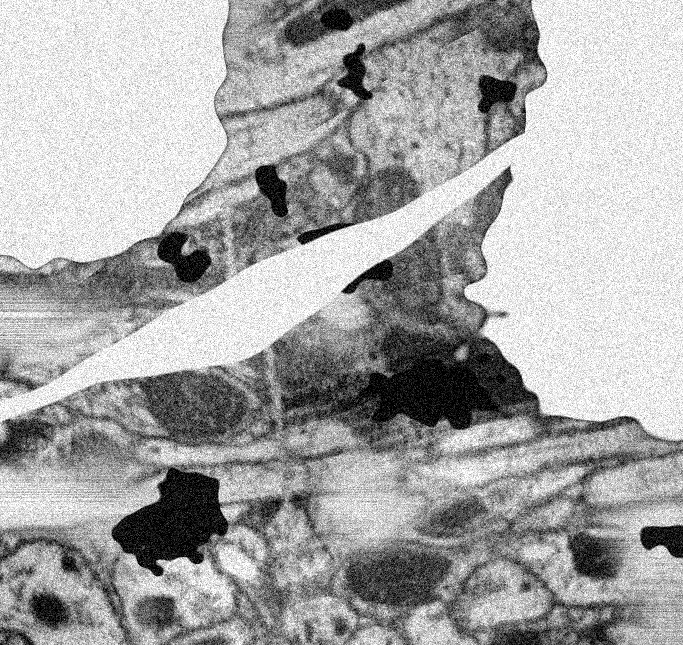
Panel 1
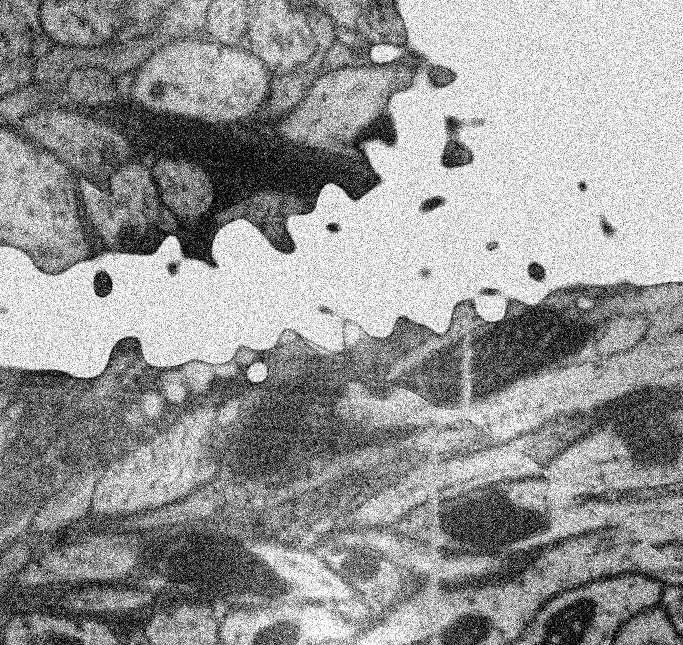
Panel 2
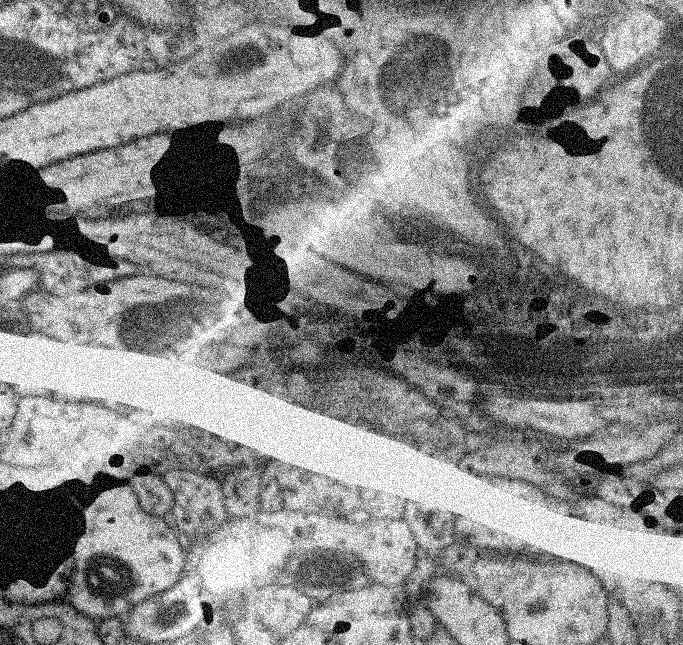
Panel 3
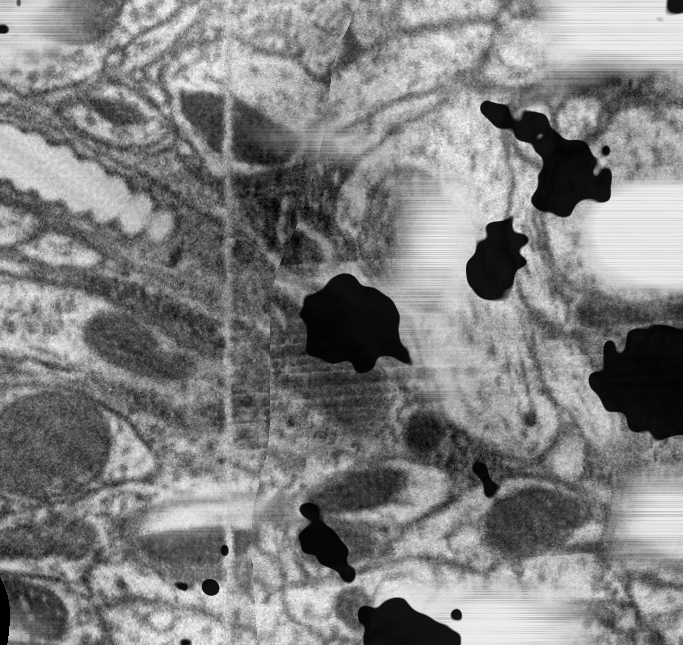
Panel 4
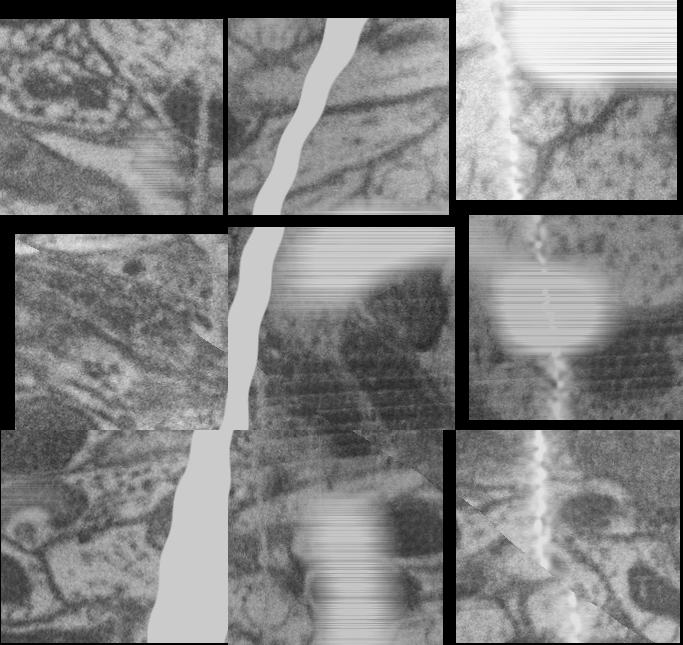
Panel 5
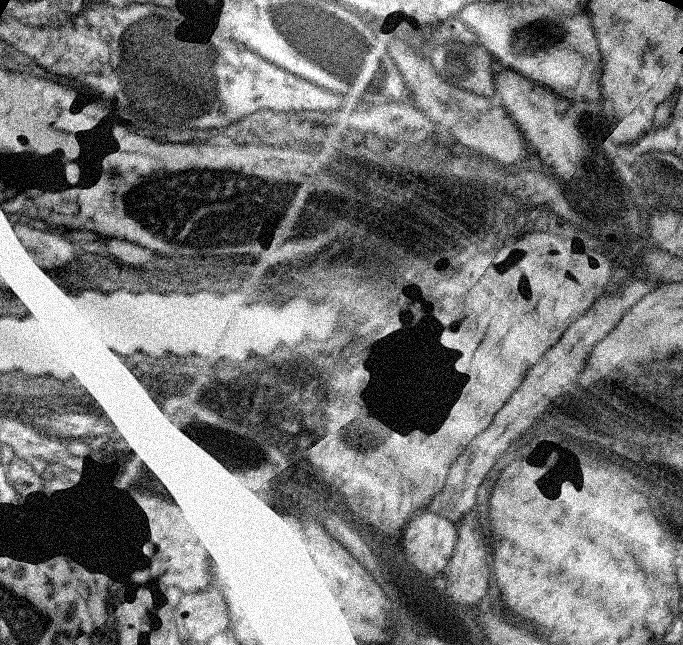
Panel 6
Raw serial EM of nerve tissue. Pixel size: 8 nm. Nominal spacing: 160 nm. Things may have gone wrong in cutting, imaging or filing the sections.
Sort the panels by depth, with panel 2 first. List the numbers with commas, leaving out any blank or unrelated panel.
2, 6, 4, 5, 1, 3

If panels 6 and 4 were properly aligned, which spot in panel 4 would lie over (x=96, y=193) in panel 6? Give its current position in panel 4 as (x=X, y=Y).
(x=48, y=312)

